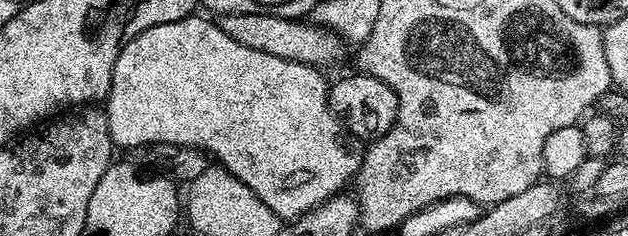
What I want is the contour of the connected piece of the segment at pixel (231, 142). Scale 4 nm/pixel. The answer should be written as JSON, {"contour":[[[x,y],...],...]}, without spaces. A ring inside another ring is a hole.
{"contour":[[[186,17],[173,23],[162,23],[156,27],[146,28],[136,39],[130,40],[121,50],[118,60],[114,64],[112,73],[112,87],[106,99],[106,113],[110,124],[110,136],[117,147],[120,146],[193,146],[211,156],[219,165],[233,174],[244,185],[248,185],[251,192],[257,194],[259,200],[270,208],[281,220],[295,220],[301,218],[314,207],[321,206],[330,198],[345,189],[344,186],[353,181],[364,159],[365,147],[361,139],[349,136],[340,119],[332,113],[328,103],[329,83],[319,69],[307,66],[301,62],[282,60],[278,56],[266,56],[266,52],[254,52],[254,48],[245,48],[236,43],[211,17]]]}

